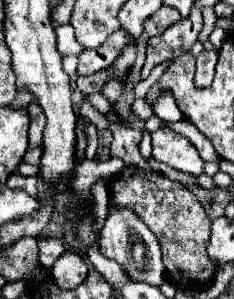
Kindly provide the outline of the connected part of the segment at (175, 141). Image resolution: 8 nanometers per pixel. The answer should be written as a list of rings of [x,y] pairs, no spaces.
[[[157,129],[153,131],[151,137],[153,137],[153,157],[157,161],[193,175],[205,173],[203,171],[205,161],[201,159],[199,151],[187,137],[175,133],[173,129]]]

